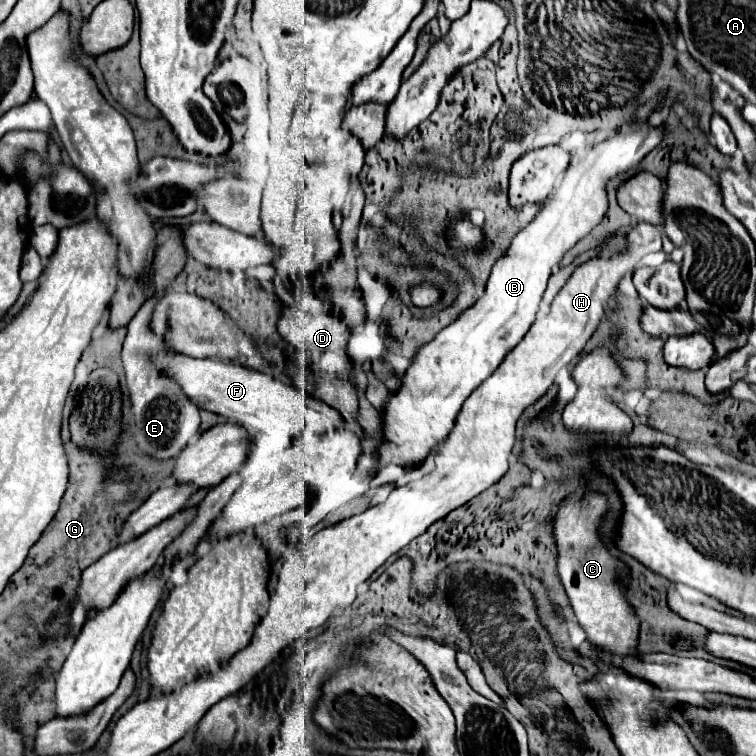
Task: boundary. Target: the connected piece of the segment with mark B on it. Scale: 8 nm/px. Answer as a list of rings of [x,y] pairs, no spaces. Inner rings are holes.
[[[660,96],[636,110],[630,132],[618,132],[614,138],[598,144],[582,162],[566,170],[556,196],[520,230],[510,250],[494,264],[484,296],[416,352],[400,386],[384,404],[384,440],[378,448],[376,472],[388,464],[400,468],[424,464],[436,446],[446,440],[456,422],[456,412],[460,412],[460,404],[472,394],[472,388],[480,386],[496,370],[496,364],[524,338],[536,318],[552,266],[602,220],[608,208],[606,180],[638,166],[640,160],[662,142],[664,128],[648,126],[646,122],[658,102]]]

